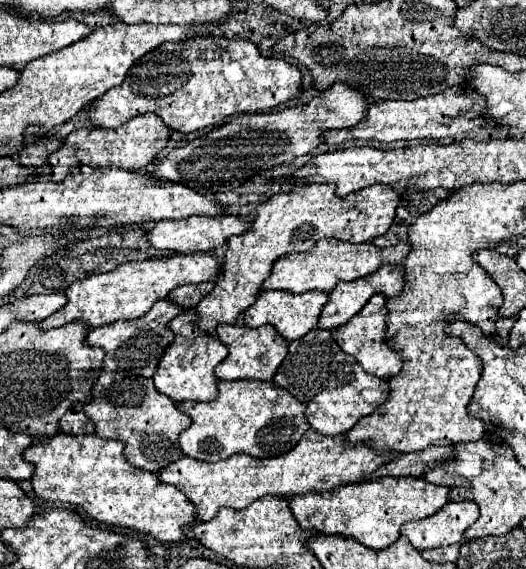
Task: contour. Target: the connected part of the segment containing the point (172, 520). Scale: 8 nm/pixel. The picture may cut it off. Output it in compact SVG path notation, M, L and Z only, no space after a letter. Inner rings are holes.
M58 432L52 440L36 442L32 446L28 446L24 452L24 458L34 464L32 488L38 498L78 506L86 512L86 516L90 520L94 520L98 524L132 528L136 532L154 536L160 544L168 544L168 542L186 540L184 528L190 528L196 522L196 506L178 488L160 482L160 478L156 474L130 466L124 458L124 442L120 442L120 440L104 440L96 434L68 436L64 432Z

